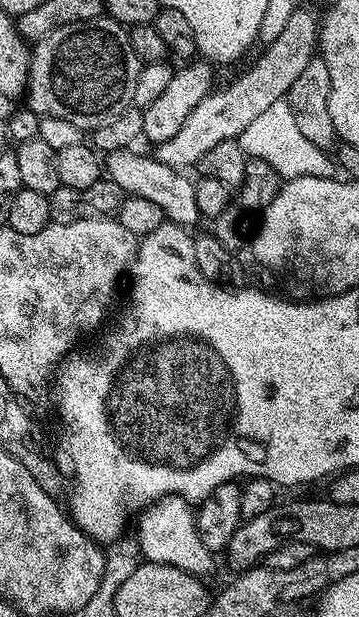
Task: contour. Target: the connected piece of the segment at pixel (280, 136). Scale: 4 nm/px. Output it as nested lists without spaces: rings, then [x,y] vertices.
[[[289,101],[277,102],[274,109],[263,112],[258,119],[252,120],[252,124],[244,128],[244,132],[236,141],[242,145],[242,151],[246,153],[247,159],[264,160],[276,171],[279,179],[289,180],[300,176],[335,177],[336,166],[328,157],[327,151],[304,140],[300,128],[296,128],[296,116],[292,116]]]

